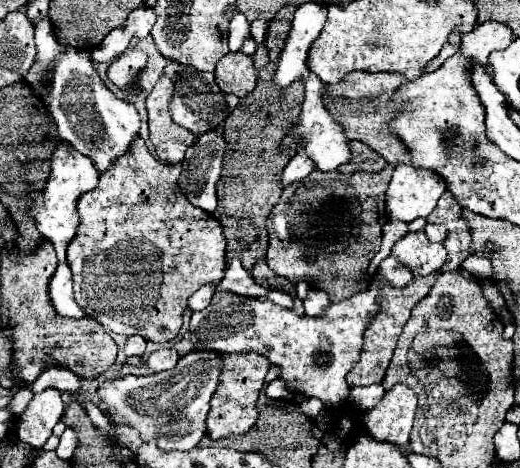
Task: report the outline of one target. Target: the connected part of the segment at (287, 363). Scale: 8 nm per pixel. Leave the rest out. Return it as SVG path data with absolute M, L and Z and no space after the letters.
M387 257L373 275L369 291L357 293L341 303L331 303L319 317L297 315L265 297L239 297L237 293L217 291L203 311L191 315L191 343L195 349L209 349L217 353L255 351L265 355L273 365L281 367L281 379L287 381L289 389L307 397L317 397L327 407L337 407L349 397L345 375L359 361L363 331L379 309L375 303L379 283L405 287L411 279L413 275L405 269L405 265L395 261L395 257Z

